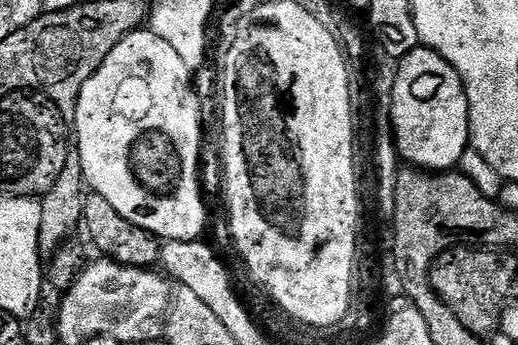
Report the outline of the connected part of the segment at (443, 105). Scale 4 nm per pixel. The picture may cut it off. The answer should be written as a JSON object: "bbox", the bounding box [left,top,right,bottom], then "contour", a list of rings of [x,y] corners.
{"bbox":[391,46,470,172],"contour":[[[419,46],[401,57],[391,116],[398,154],[407,165],[432,172],[454,170],[461,165],[458,163],[470,145],[470,103],[458,71],[441,54]]]}

